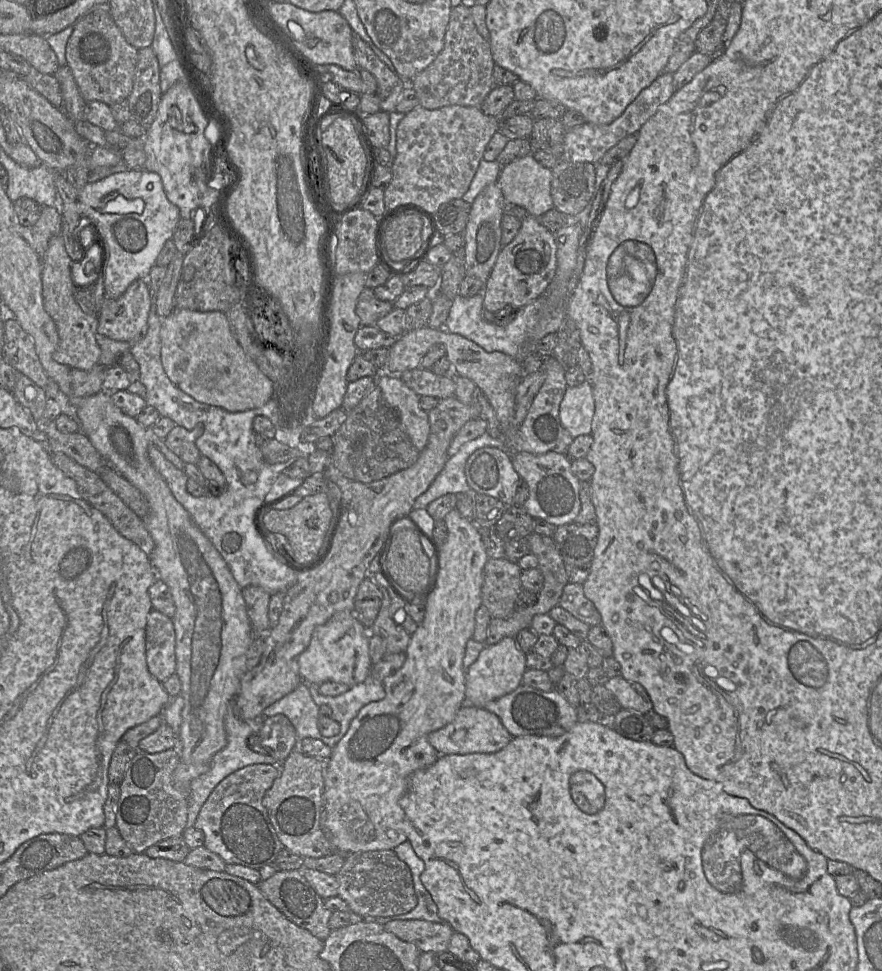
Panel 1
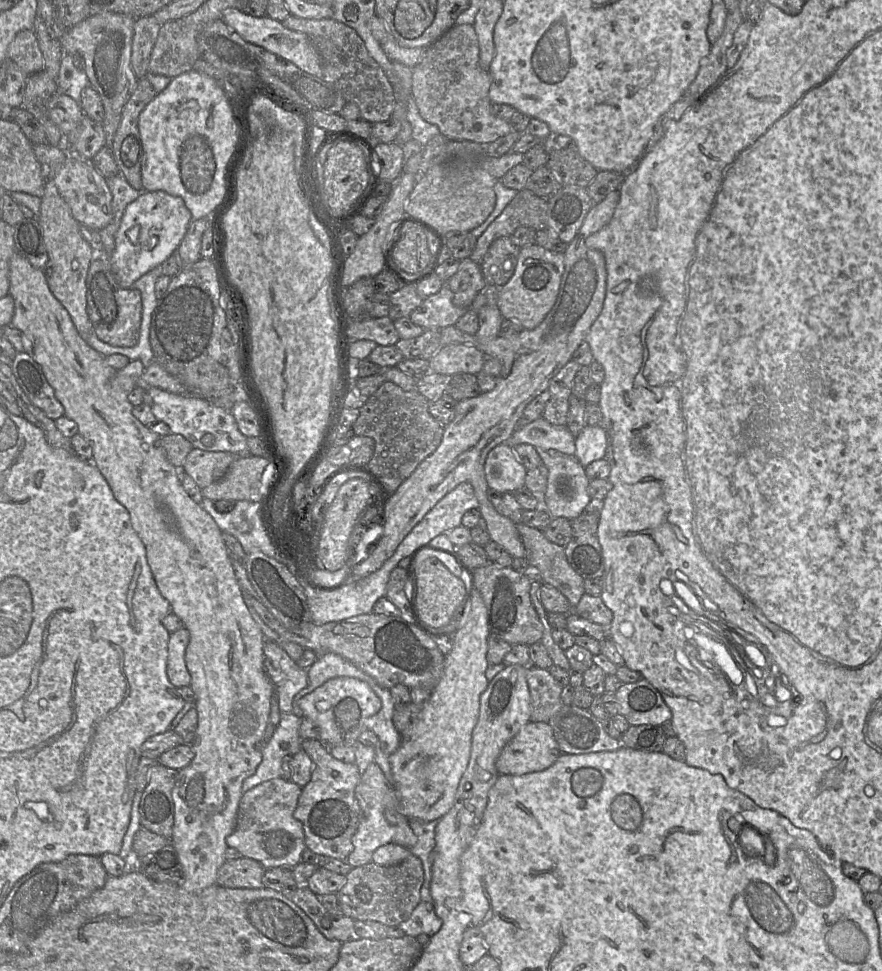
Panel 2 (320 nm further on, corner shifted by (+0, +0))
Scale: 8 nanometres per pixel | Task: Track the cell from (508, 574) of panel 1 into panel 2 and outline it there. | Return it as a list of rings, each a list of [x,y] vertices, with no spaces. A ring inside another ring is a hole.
[[[488,564],[475,568],[475,584],[488,611],[489,630],[511,645],[532,645],[543,637],[543,625],[530,596],[531,580],[512,567]]]

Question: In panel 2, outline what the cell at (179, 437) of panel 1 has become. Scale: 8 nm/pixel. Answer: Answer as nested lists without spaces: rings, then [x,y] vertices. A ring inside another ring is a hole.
[[[192,448],[186,456],[181,470],[189,475],[200,489],[203,489],[222,478],[231,463],[241,457],[245,457],[245,455]]]

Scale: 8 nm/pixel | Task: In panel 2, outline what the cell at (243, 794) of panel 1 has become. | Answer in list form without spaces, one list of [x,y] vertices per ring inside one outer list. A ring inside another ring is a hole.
[[[281,777],[263,782],[243,793],[236,826],[226,838],[227,846],[239,851],[243,857],[259,862],[266,870],[294,868],[301,862],[306,850],[302,824],[293,815],[300,794],[300,786]]]

